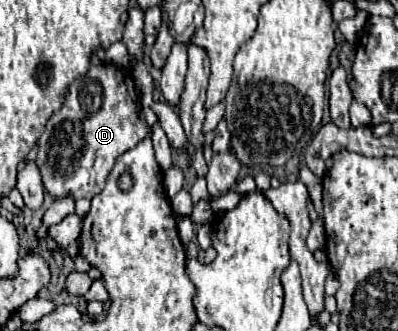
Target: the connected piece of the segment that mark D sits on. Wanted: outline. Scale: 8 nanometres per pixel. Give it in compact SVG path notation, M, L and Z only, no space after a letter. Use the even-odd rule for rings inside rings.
M108 64L90 66L88 74L78 78L68 94L64 106L54 112L38 140L36 166L42 174L44 190L54 198L88 198L92 200L102 192L108 172L114 166L114 160L130 150L134 142L140 142L146 134L152 134L156 160L163 172L172 166L171 146L166 133L155 124L148 126L140 118L140 102L134 90L132 74L130 86L126 86L126 72L112 68Z

